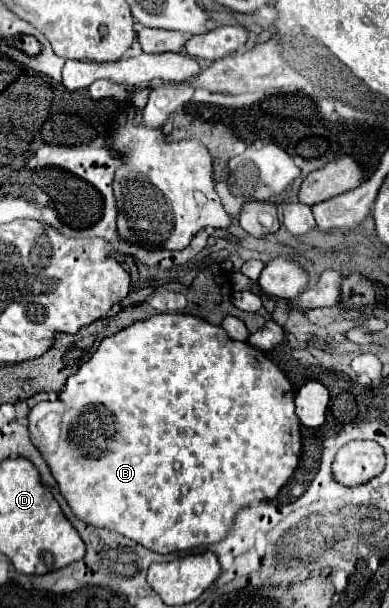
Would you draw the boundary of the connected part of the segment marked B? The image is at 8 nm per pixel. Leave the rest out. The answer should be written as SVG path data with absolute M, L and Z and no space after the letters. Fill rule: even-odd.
M154 315L104 339L90 357L90 361L86 361L74 375L66 379L66 385L56 401L42 401L30 411L28 429L32 443L44 455L54 479L58 481L62 497L68 501L78 519L94 527L120 533L150 551L176 553L220 541L222 537L226 537L236 513L244 505L262 499L274 499L280 487L290 479L298 465L302 439L300 421L294 413L294 393L296 391L286 375L262 351L254 349L248 343L228 339L222 327L210 325L208 321L192 315ZM44 419L48 423L46 431L38 427L38 423Z

